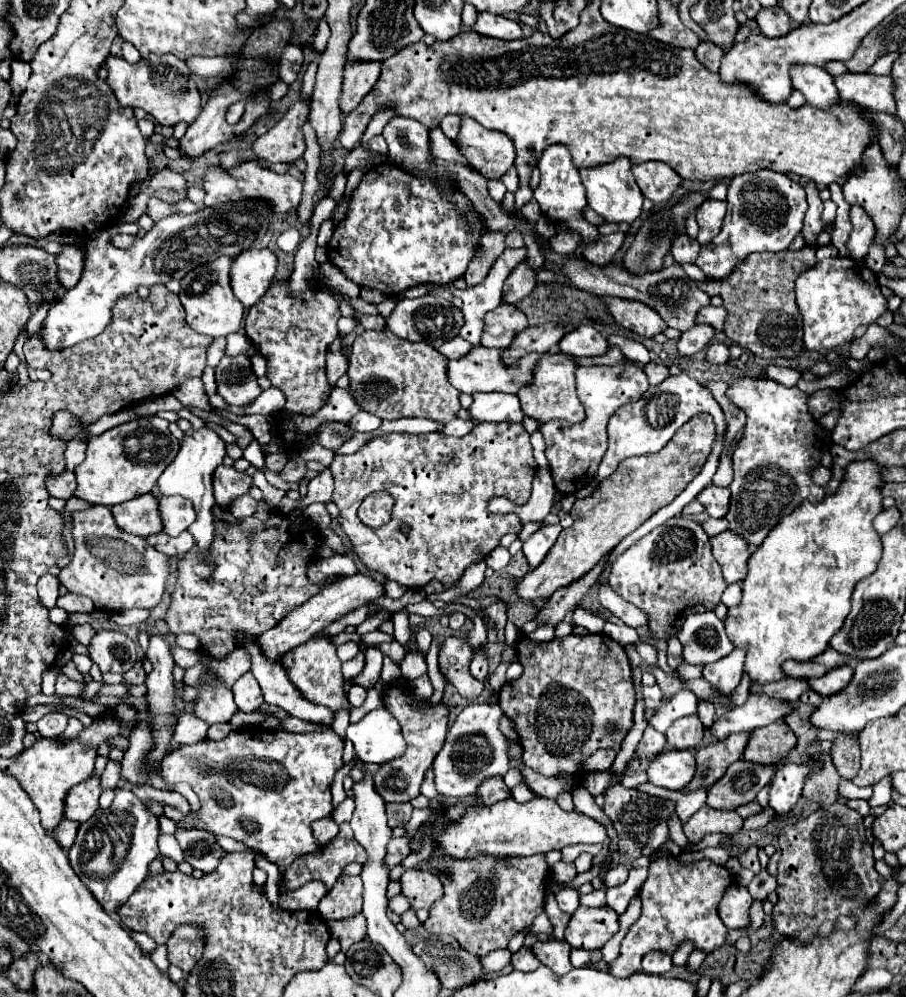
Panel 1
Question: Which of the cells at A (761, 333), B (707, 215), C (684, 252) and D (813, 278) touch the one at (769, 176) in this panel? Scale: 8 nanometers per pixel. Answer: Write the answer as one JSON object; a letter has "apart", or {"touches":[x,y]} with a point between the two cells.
{"A":{"touches":[745,259]},"B":{"touches":[721,227]},"C":{"touches":[697,255]},"D":"apart"}

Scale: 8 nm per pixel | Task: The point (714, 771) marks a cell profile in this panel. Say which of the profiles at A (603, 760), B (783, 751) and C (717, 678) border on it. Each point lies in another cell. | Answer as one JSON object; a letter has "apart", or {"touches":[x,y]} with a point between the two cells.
{"A":"apart","B":{"touches":[746,744]},"C":"apart"}

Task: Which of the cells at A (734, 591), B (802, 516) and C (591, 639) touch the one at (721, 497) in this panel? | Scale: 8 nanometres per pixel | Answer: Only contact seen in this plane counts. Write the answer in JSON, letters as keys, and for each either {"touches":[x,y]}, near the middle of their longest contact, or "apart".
{"A":"apart","B":"apart","C":"apart"}

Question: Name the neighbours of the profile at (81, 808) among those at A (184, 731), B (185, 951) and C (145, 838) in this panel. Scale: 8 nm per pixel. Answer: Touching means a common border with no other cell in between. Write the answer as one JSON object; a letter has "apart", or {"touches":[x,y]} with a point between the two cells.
{"A":"apart","B":"apart","C":{"touches":[89,817]}}

